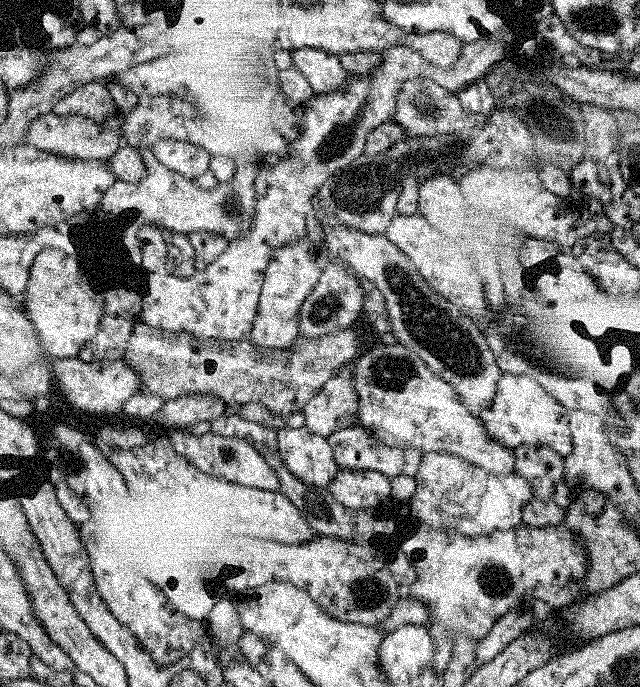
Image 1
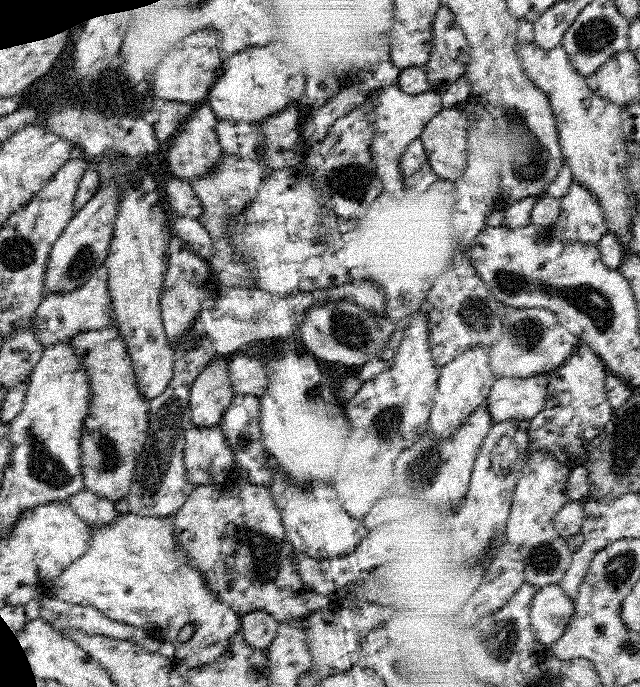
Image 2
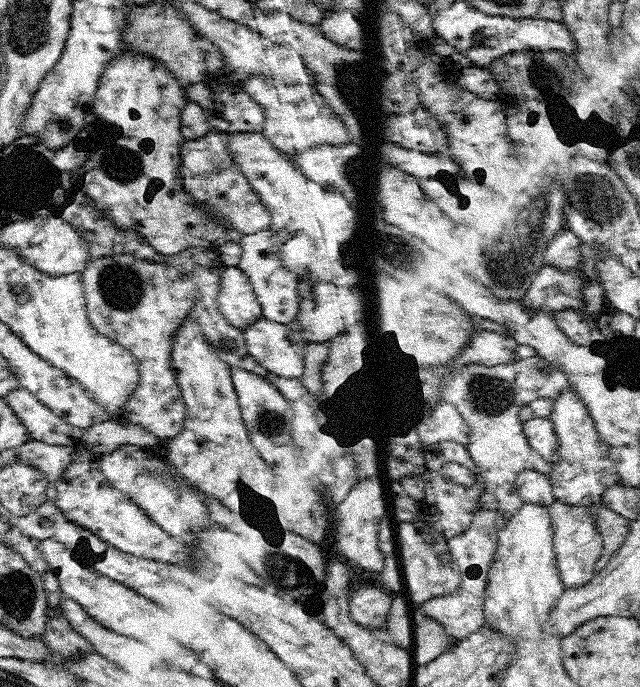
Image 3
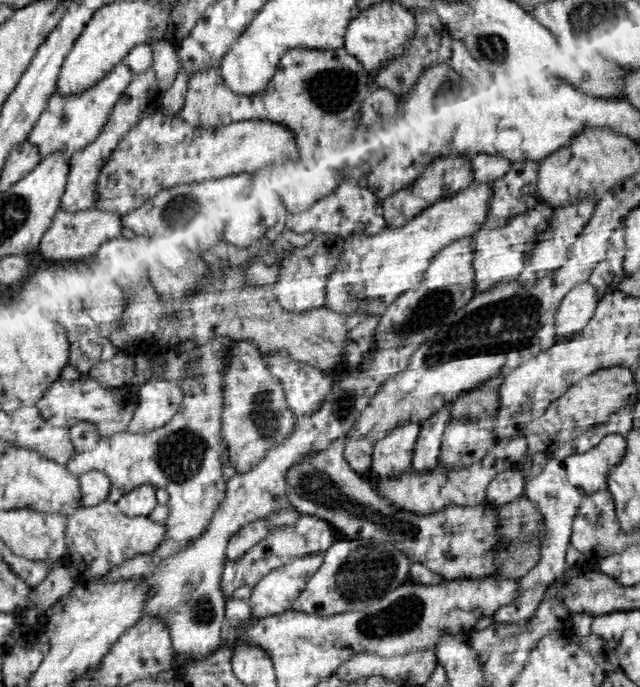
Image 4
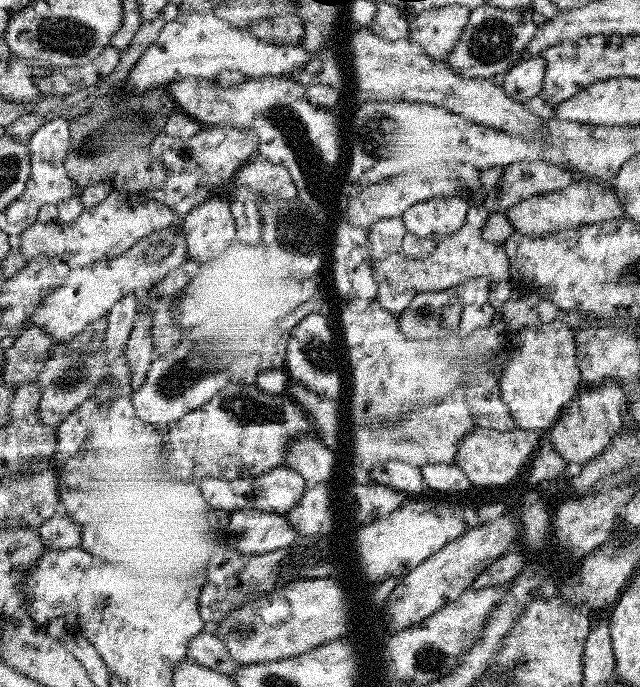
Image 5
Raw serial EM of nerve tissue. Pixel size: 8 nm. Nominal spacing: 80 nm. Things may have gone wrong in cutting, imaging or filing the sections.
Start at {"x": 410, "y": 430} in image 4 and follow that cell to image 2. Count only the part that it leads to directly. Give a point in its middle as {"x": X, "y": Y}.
{"x": 508, "y": 398}

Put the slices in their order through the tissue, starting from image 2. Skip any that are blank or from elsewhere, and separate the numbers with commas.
2, 5, 1, 3, 4

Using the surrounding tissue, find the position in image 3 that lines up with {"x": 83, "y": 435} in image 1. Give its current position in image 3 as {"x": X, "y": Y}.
{"x": 305, "y": 552}

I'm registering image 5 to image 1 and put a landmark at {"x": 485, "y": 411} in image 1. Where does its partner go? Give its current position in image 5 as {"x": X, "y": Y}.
{"x": 139, "y": 437}

